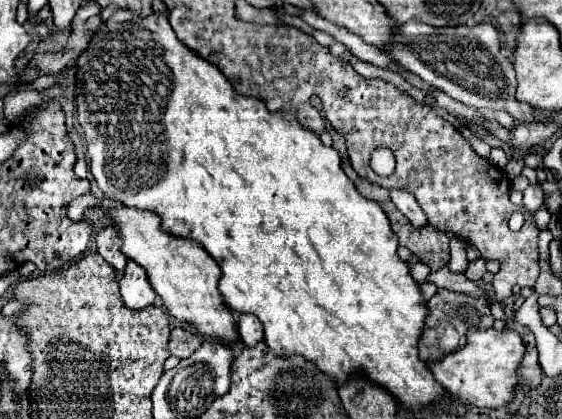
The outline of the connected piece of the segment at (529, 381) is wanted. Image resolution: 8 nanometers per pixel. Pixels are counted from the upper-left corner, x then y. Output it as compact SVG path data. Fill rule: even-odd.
M510 320L506 326L516 330L522 336L524 346L526 346L524 360L518 366L518 384L516 386L520 386L520 388L536 388L540 384L540 380L542 380L542 368L540 368L540 362L538 362L538 350L536 350L534 334L526 326L522 326L522 324L514 322L514 320Z

